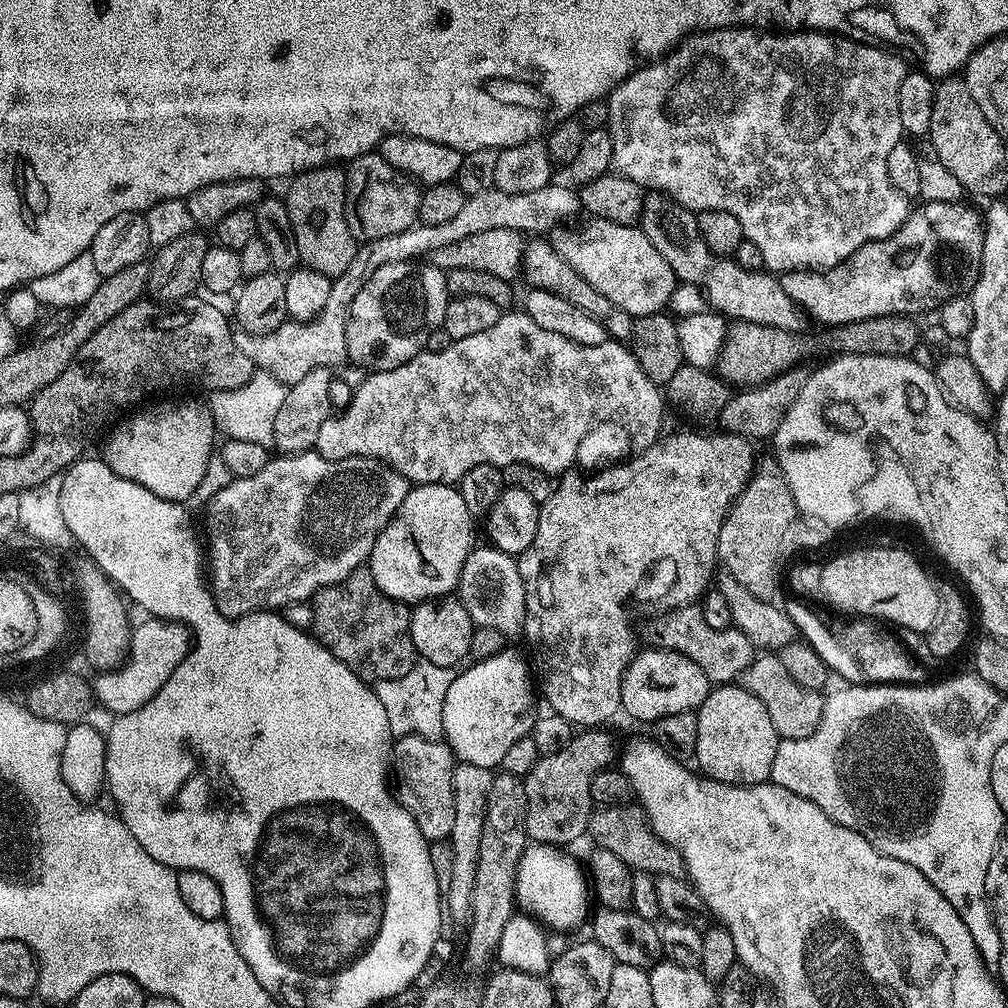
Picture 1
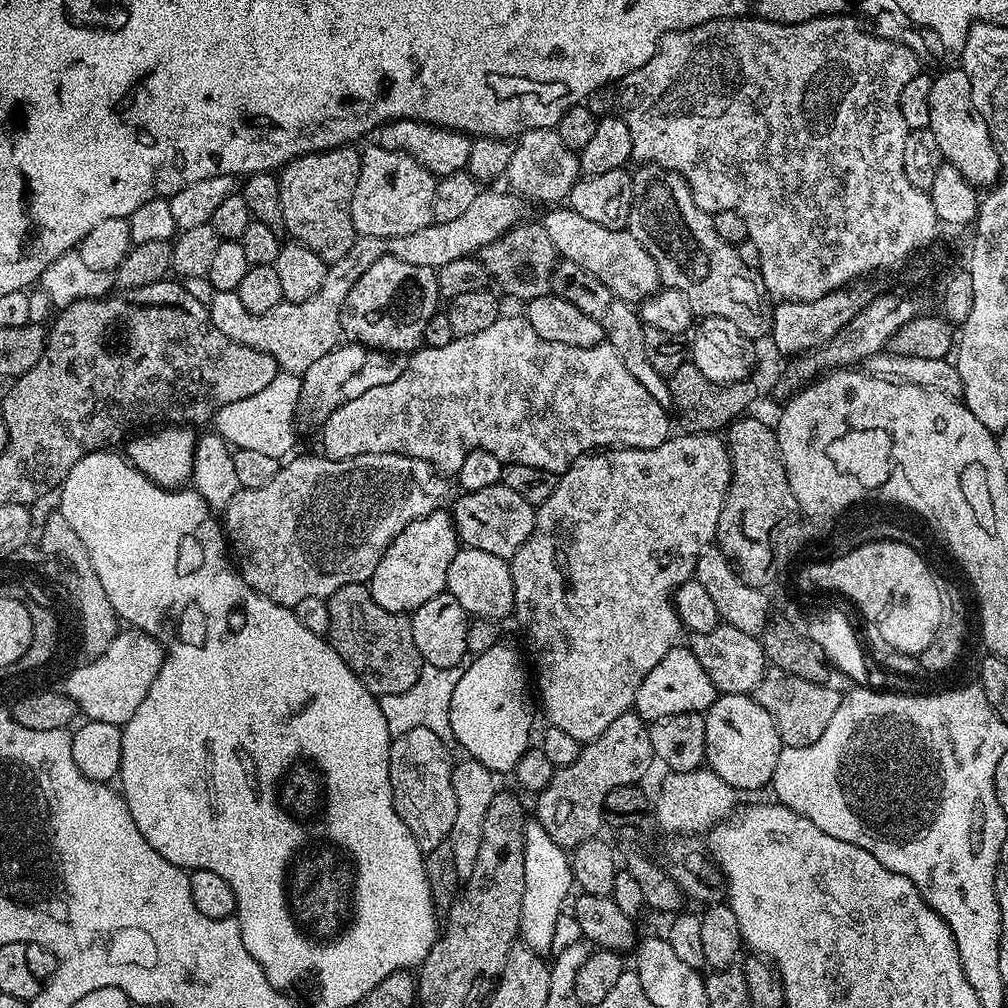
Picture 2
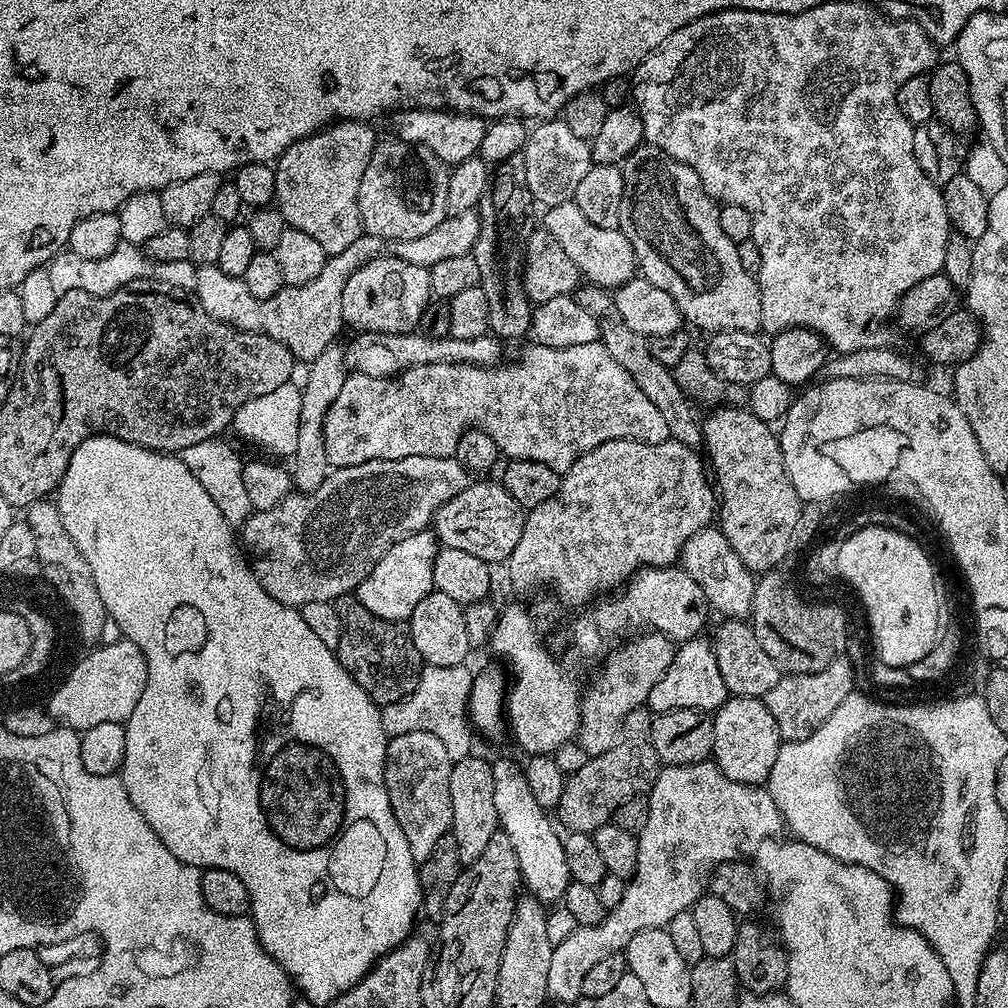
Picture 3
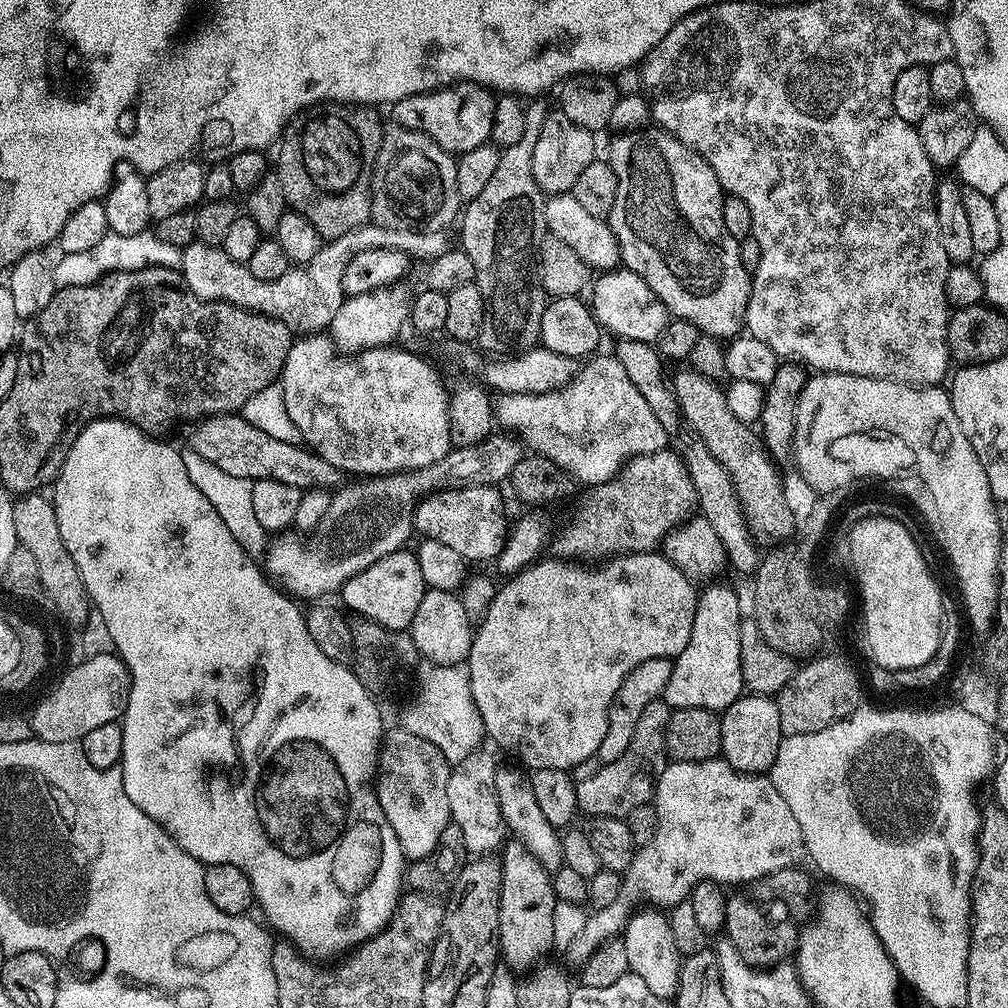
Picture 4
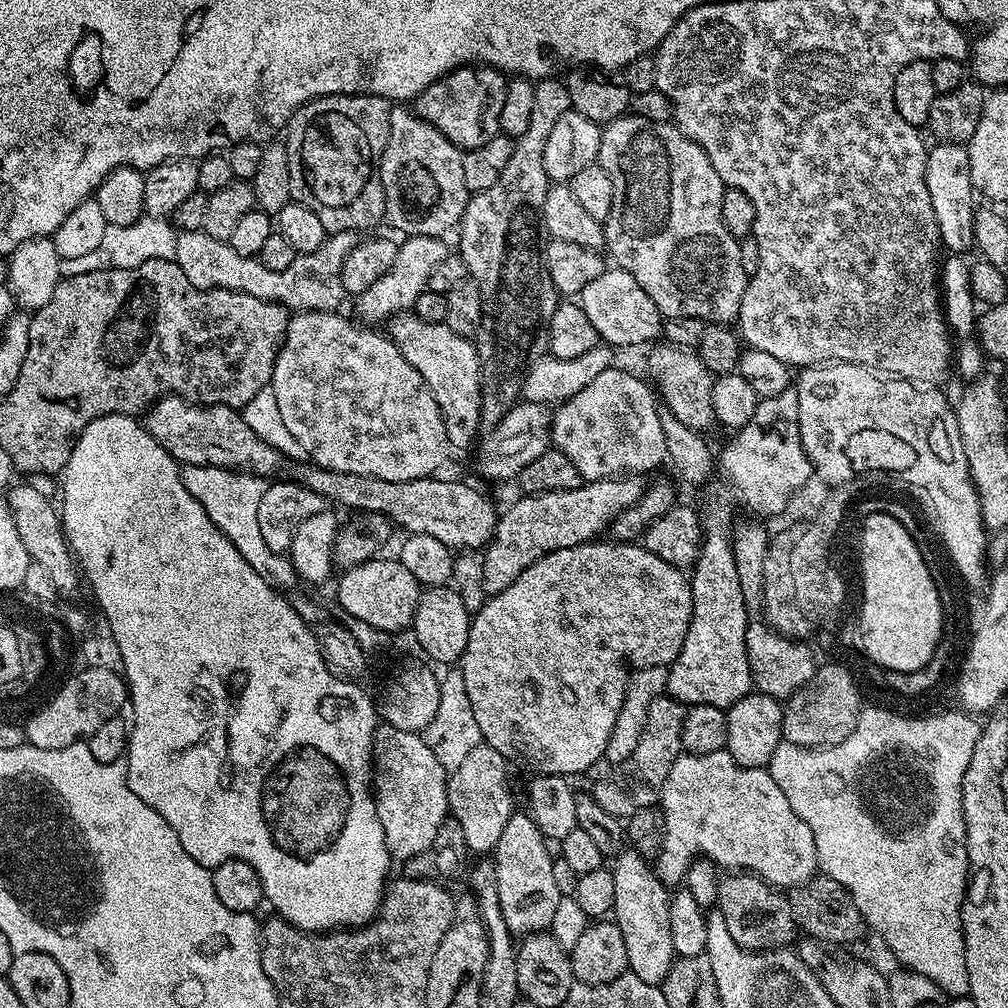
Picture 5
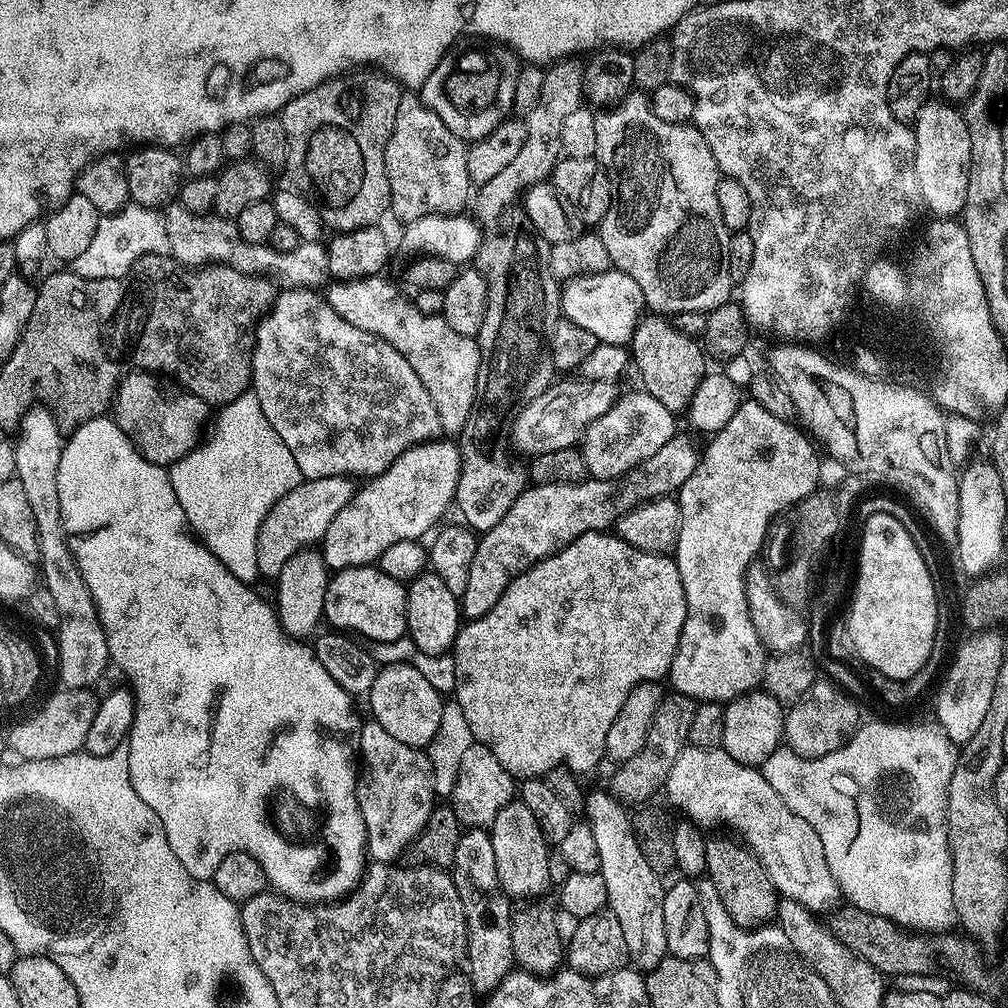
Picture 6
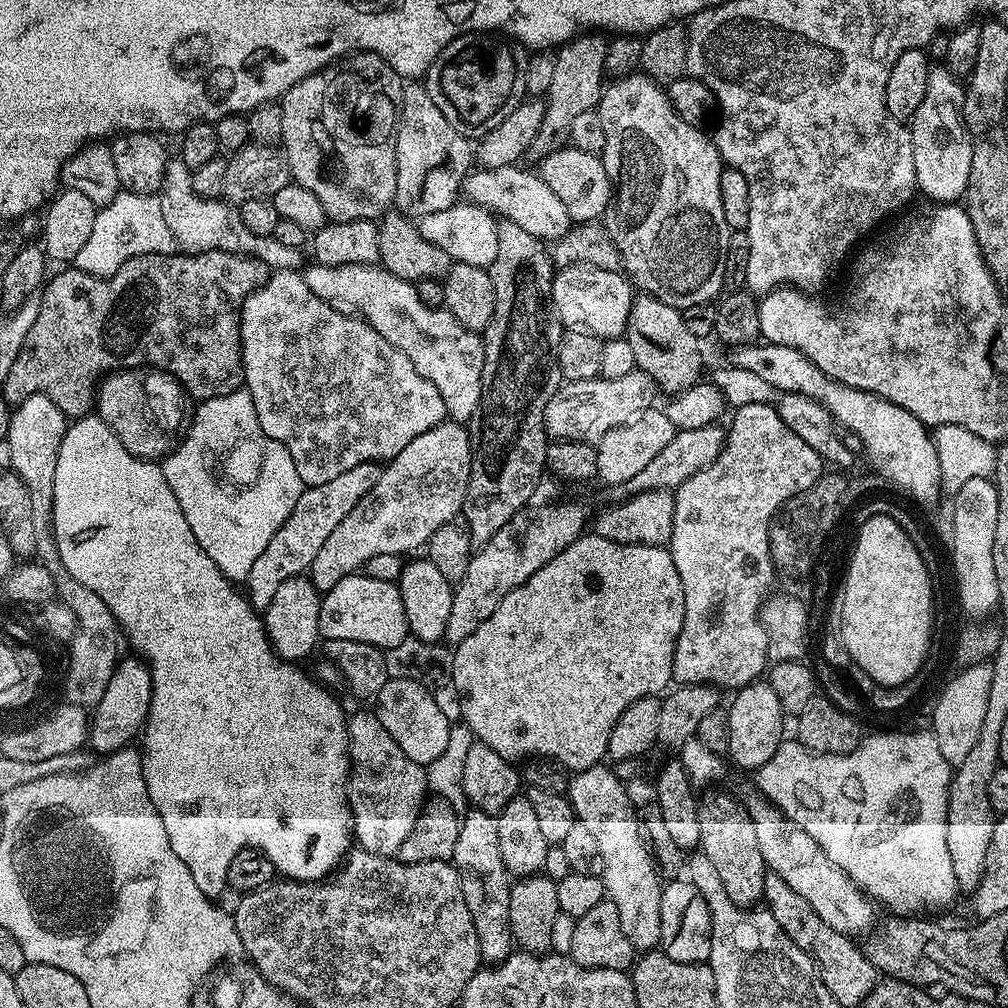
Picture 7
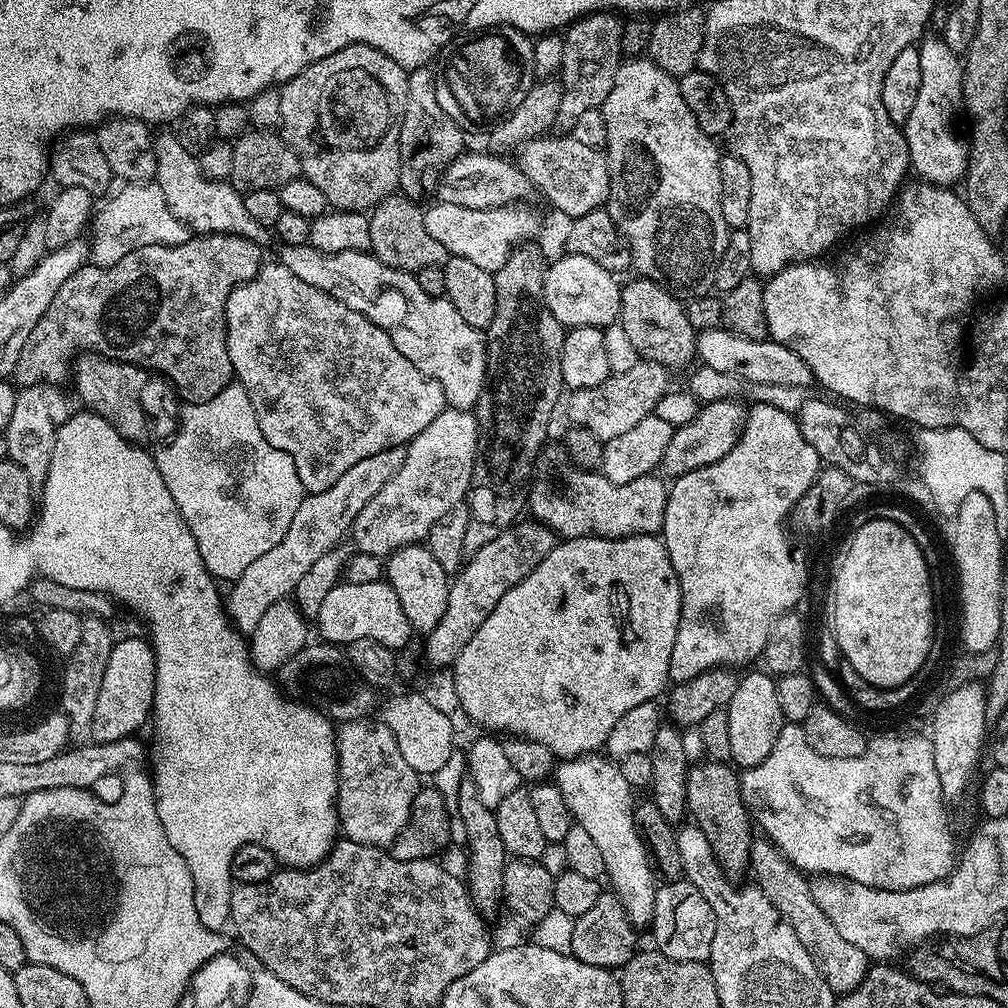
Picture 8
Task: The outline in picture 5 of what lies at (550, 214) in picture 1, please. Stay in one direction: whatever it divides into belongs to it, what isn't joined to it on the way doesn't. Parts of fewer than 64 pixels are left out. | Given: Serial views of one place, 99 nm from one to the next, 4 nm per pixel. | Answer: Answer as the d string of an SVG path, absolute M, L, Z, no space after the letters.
M203 230L180 232L176 238L176 265L199 288L225 288L238 290L242 294L254 294L270 302L284 304L296 312L330 312L339 309L340 299L346 293L342 282L342 262L346 254L354 250L358 236L355 232L334 232L329 234L313 252L301 252L286 266L286 270L266 270L254 256L243 256L230 247L227 240L219 240Z

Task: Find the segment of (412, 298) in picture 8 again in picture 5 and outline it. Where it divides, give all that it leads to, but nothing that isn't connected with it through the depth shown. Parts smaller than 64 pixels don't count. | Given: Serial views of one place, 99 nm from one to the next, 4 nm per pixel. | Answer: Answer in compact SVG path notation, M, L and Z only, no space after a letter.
M401 314L392 317L386 324L387 335L398 346L402 358L422 374L434 402L438 402L438 410L442 414L442 422L446 426L446 438L453 449L473 447L474 441L482 432L482 417L480 414L480 402L482 391L480 392L480 372L482 376L482 365L480 353L476 351L476 345L471 339L462 334L454 334L445 324L435 324L434 322L422 322L414 314Z

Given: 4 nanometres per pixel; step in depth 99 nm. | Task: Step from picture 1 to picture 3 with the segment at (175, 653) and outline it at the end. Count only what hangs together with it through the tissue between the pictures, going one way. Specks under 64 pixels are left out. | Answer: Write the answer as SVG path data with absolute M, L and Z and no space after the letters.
M121 638L105 652L96 652L88 660L84 660L81 668L68 679L67 686L61 686L60 697L52 700L52 713L55 716L68 716L72 724L99 726L102 722L118 722L124 724L134 714L134 706L138 706L138 698L142 698L142 690L146 690L148 667L142 650L133 640Z

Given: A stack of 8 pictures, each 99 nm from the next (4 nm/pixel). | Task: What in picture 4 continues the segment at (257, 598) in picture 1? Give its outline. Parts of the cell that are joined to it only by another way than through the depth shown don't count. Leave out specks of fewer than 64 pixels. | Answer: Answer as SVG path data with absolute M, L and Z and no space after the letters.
M493 434L474 446L453 447L446 458L430 466L353 479L353 484L344 489L341 487L333 495L327 512L307 534L284 530L273 535L263 553L262 567L293 598L306 600L304 602L328 598L331 592L339 593L354 574L374 566L378 558L386 558L386 554L399 552L407 545L404 543L414 536L416 505L423 497L445 488L503 485L503 480L505 483L511 477L514 466L518 466L521 455L522 445L517 437Z

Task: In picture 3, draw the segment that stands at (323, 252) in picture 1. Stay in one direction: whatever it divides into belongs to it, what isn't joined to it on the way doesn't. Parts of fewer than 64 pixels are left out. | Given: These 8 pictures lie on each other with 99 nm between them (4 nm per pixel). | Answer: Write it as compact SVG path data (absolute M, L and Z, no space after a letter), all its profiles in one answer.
M341 120L333 122L311 136L295 140L289 148L285 148L280 159L275 161L276 199L274 207L280 211L285 225L294 230L302 230L302 234L310 234L316 239L328 257L342 254L362 234L360 211L358 210L358 186L362 186L362 174L366 174L366 166L370 166L370 158L378 143L378 135L371 123L363 120Z

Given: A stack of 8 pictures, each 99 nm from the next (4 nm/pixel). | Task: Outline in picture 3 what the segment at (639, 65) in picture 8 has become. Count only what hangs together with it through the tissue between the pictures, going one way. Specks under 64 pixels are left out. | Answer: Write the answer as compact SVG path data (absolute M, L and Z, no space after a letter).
M647 142L641 144L638 150L634 150L634 154L626 157L622 167L624 169L624 193L622 194L619 229L626 234L630 246L634 246L639 275L643 279L654 282L654 286L659 286L662 290L666 290L666 294L670 294L670 298L674 298L681 317L687 323L689 320L694 327L701 328L704 334L730 331L759 333L761 331L760 323L762 322L762 302L760 301L760 286L757 277L753 273L747 272L742 266L742 262L738 259L738 250L733 245L732 240L726 238L726 233L722 231L720 204L706 194L698 174L694 174L694 170L686 162L672 160L670 154L666 154L662 149L655 148L653 144Z

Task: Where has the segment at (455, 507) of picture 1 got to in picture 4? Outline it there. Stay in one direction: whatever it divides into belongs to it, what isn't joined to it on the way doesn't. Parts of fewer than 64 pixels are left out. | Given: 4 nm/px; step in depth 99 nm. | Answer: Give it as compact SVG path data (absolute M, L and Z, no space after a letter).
M401 550L386 554L386 558L378 558L374 566L347 580L342 589L342 604L349 613L364 616L392 631L402 631L411 629L418 602L422 602L425 591L426 585L422 570L418 570L415 551Z

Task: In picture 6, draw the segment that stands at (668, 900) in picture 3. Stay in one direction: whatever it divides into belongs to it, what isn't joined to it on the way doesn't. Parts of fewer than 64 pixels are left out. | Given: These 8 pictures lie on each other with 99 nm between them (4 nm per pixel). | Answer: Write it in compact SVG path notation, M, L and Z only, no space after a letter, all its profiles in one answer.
M688 744L674 758L674 766L670 766L667 792L669 802L681 808L688 815L685 817L701 829L729 828L737 832L732 834L752 849L783 899L798 902L813 914L827 913L841 899L836 879L830 874L830 866L826 866L822 838L818 838L806 818L798 818L782 802L778 790L766 782L759 767L730 758L722 746L703 748Z

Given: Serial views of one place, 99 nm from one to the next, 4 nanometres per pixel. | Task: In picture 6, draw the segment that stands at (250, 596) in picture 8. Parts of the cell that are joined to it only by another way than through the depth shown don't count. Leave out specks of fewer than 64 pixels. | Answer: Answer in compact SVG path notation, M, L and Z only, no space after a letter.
M327 476L317 480L301 479L294 490L290 490L266 514L262 526L258 530L257 554L260 576L275 578L280 575L282 566L290 562L290 558L301 548L323 541L330 522L334 522L334 514L350 502L354 484L346 476Z

